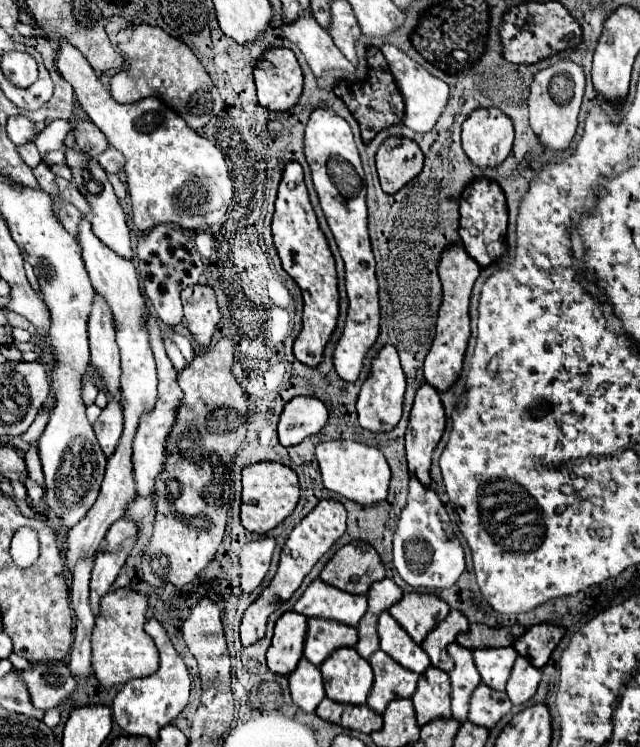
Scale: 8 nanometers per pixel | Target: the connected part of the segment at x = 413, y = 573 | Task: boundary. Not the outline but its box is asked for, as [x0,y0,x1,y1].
[394,479,464,589]

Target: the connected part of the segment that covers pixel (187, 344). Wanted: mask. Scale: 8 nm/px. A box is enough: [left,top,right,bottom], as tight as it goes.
[173,332,194,363]

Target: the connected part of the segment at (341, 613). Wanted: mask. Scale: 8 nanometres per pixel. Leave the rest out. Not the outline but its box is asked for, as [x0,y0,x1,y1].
[294,579,366,627]

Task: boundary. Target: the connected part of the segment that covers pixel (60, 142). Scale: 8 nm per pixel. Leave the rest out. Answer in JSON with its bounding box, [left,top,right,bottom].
[34,119,72,163]

